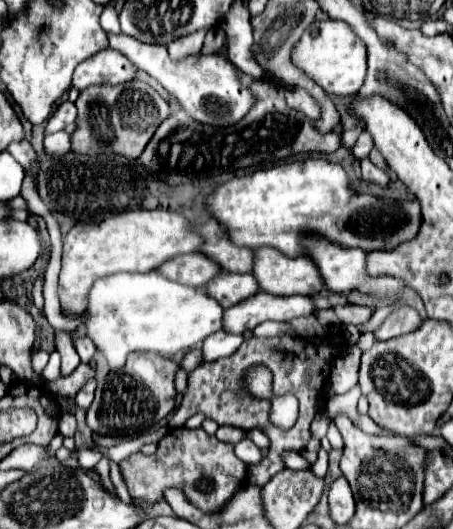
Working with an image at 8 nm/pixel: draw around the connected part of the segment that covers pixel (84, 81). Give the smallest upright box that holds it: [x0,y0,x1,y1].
[72,48,138,90]

